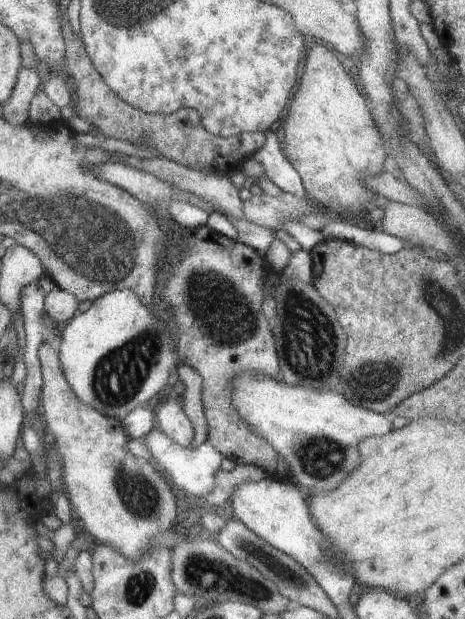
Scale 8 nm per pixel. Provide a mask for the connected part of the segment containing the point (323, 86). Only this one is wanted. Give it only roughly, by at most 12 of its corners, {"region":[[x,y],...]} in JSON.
{"region":[[309,43],[286,157],[328,214],[362,212],[388,150],[346,64]]}

